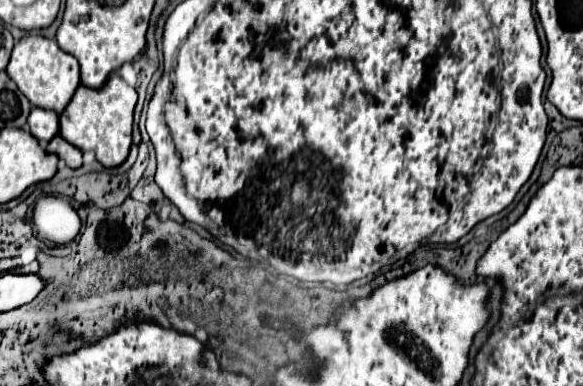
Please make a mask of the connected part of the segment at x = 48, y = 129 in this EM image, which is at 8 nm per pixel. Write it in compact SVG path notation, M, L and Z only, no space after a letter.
M32 108L28 116L28 126L30 126L32 136L42 146L46 146L50 138L58 134L58 114L52 110L44 110L44 108Z

